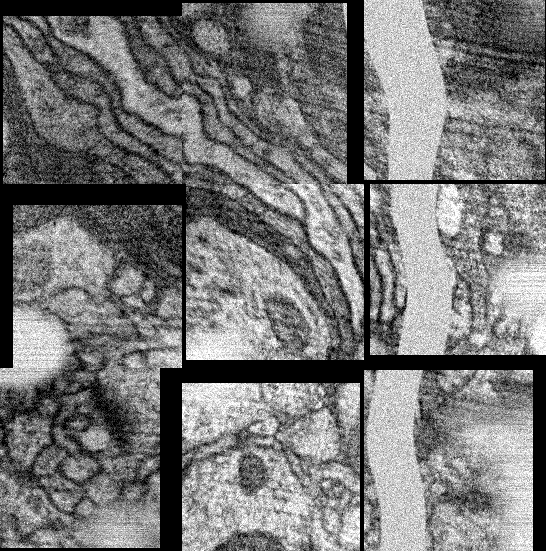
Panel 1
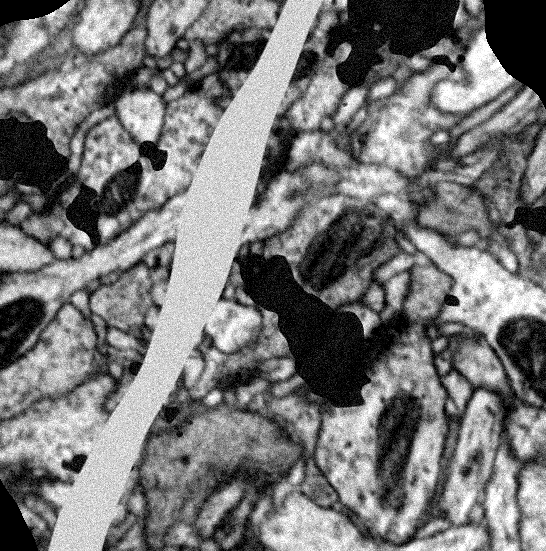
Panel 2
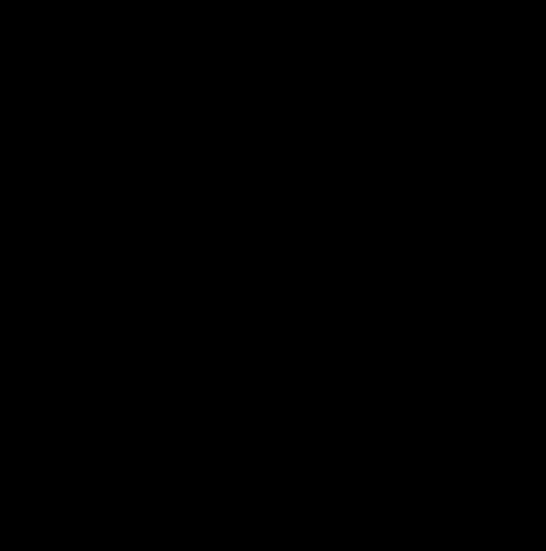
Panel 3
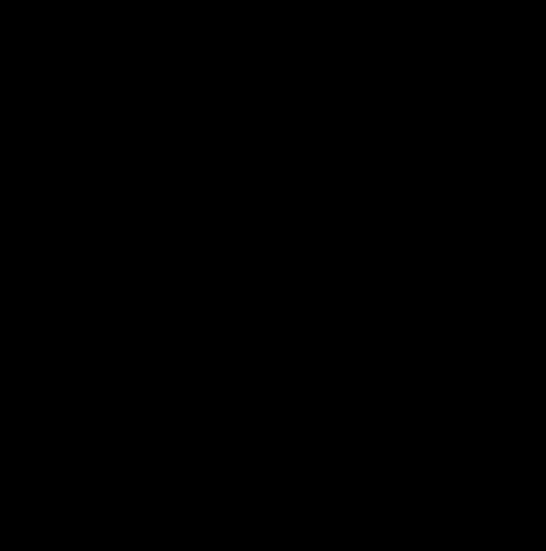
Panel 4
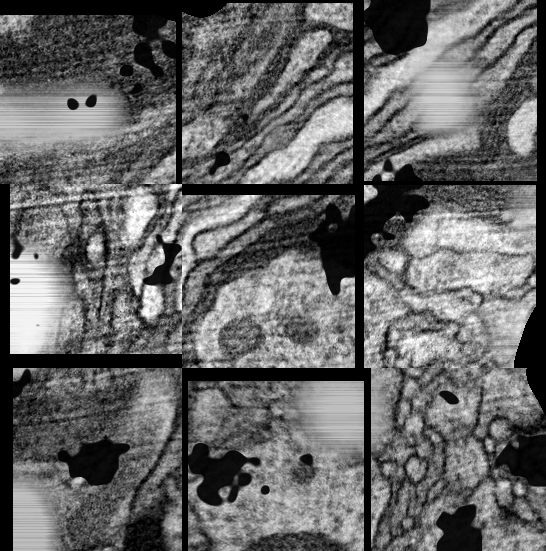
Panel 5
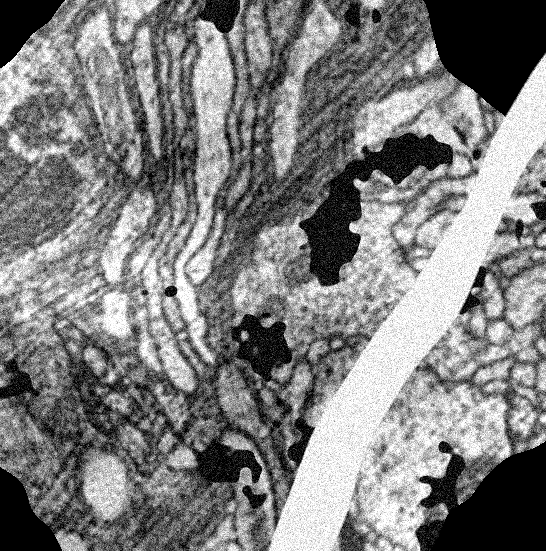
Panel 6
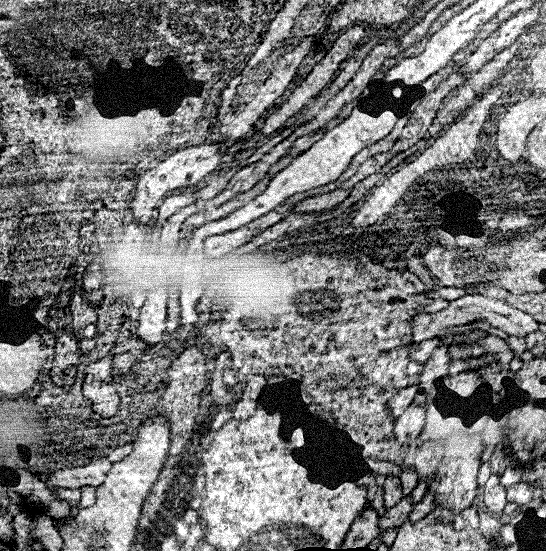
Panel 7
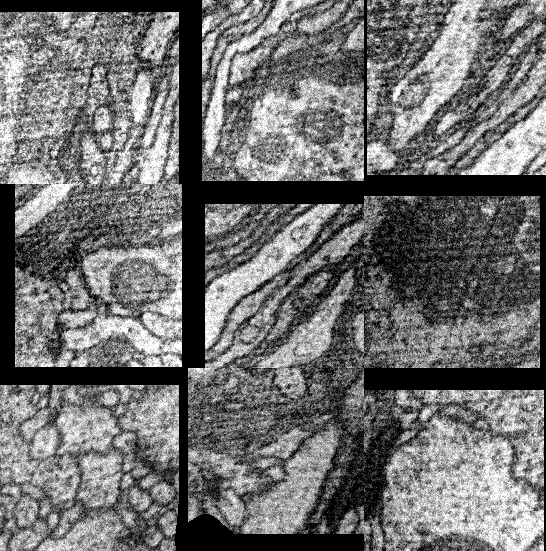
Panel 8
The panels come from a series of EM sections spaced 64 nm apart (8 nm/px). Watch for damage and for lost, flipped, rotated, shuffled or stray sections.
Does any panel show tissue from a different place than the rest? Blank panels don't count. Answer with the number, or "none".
2

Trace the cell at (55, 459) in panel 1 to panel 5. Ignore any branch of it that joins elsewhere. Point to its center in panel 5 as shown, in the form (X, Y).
(436, 462)

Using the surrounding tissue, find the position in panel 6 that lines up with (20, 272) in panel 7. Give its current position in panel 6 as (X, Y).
(43, 409)

